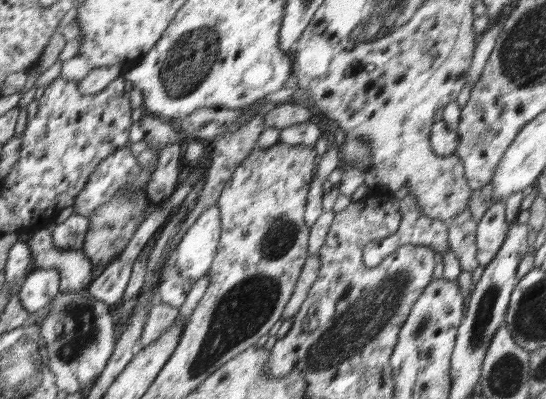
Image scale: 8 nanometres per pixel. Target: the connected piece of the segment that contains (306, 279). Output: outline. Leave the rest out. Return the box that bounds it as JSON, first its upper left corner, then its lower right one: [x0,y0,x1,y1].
[281,254,321,322]

